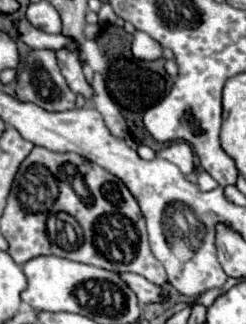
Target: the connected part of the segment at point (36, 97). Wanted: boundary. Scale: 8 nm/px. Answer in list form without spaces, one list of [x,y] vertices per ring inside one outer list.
[[[32,49],[16,77],[16,97],[20,101],[30,101],[46,111],[66,111],[74,109],[76,95],[68,89],[60,69],[56,53],[50,49]]]

